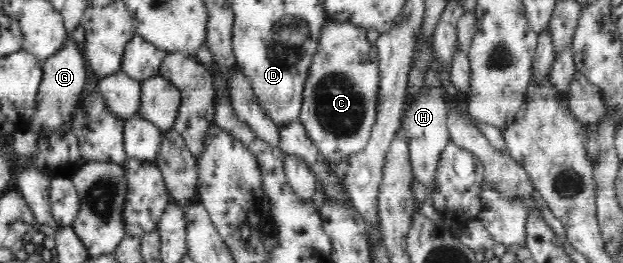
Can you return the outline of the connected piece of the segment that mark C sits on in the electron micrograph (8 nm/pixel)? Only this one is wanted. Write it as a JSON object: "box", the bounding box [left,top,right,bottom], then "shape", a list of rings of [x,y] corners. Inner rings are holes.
{"box":[299,21,380,164],"shape":[[[328,21],[327,24],[321,29],[319,44],[317,46],[317,53],[314,57],[313,63],[309,68],[307,80],[305,80],[304,88],[304,102],[300,110],[299,122],[305,127],[308,137],[313,141],[313,144],[321,155],[325,157],[325,160],[330,161],[332,164],[337,162],[347,161],[352,155],[357,152],[361,152],[372,135],[373,124],[376,123],[377,118],[377,103],[379,103],[379,92],[380,92],[380,54],[377,50],[375,42],[369,42],[367,39],[367,30],[360,25],[351,24],[349,21]]]}

